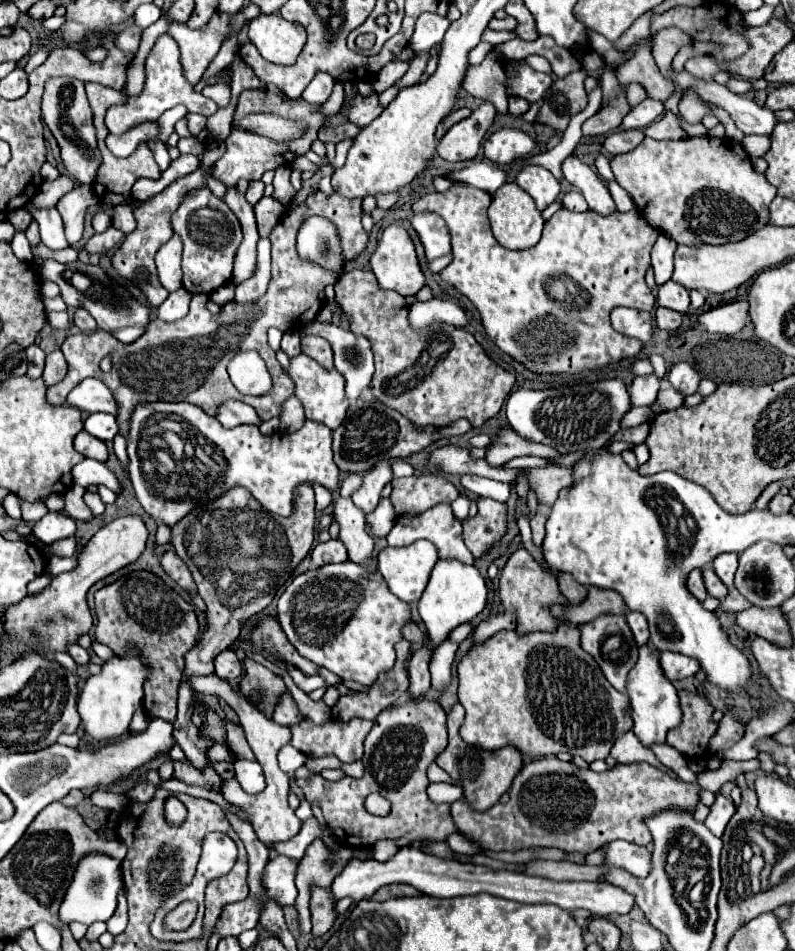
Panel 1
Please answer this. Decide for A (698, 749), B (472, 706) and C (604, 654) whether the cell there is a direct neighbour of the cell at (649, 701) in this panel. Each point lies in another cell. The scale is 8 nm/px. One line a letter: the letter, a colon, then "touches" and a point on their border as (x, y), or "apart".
A: touches (681, 717)
B: touches (629, 709)
C: touches (630, 669)

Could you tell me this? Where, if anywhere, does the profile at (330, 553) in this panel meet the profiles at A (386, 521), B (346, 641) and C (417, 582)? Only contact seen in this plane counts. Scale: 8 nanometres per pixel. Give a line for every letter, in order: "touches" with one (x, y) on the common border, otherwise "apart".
A: apart
B: touches (330, 563)
C: apart

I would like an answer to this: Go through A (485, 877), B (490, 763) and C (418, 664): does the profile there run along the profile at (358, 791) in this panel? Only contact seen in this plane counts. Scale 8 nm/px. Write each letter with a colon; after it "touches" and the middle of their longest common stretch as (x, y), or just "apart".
A: touches (408, 845)
B: touches (446, 739)
C: touches (416, 698)

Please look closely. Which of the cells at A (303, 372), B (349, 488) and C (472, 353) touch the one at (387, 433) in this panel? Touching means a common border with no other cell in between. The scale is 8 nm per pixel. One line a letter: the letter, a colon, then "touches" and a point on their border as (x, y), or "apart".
A: touches (344, 417)
B: touches (353, 473)
C: touches (393, 409)

